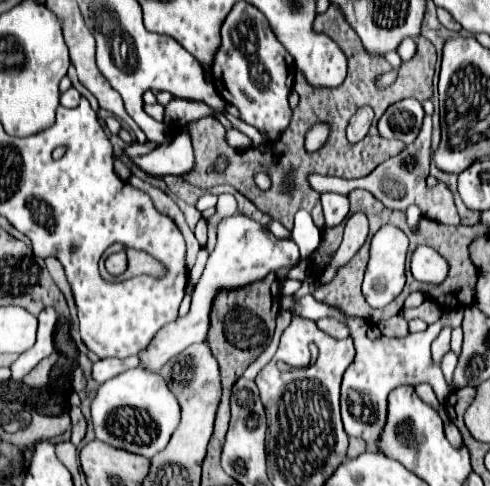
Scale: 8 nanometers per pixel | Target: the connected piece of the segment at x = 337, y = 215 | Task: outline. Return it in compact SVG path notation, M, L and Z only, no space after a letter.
M327 192L321 196L323 204L323 214L325 214L325 226L333 228L339 226L347 216L349 216L349 198L341 194Z

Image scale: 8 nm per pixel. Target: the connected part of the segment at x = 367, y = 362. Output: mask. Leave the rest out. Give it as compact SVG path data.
M305 296L305 298L301 298L297 310L299 310L301 316L305 316L305 318L309 318L309 320L335 318L335 320L343 322L343 324L349 328L349 338L353 338L353 344L355 344L355 350L357 350L355 362L345 370L345 374L343 374L343 384L341 384L341 416L343 416L345 432L347 432L349 436L361 436L361 438L367 442L367 446L373 446L373 450L375 450L377 436L379 436L379 432L381 432L381 428L383 428L383 420L385 420L385 414L387 414L387 394L389 394L393 388L397 388L397 386L415 386L428 382L434 389L438 400L441 403L446 402L449 396L449 387L445 378L443 378L441 368L439 368L439 366L433 362L433 358L431 358L431 344L433 344L433 340L439 336L439 332L441 332L445 326L449 326L449 328L457 328L457 326L461 326L461 322L463 322L463 310L461 310L461 308L459 308L459 310L455 308L455 310L451 310L451 312L445 312L445 314L443 314L435 324L431 324L425 332L411 334L411 336L407 336L407 338L403 338L403 340L391 340L391 338L381 336L377 342L373 342L373 340L369 340L369 338L365 336L365 332L369 330L369 324L367 324L365 318L349 316L349 314L337 310L337 308L331 306L331 304L325 304L325 302L315 300L313 296Z

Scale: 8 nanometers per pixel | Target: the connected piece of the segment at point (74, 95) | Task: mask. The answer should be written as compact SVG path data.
M71 86L67 92L61 94L61 106L65 108L75 108L79 104L79 92Z

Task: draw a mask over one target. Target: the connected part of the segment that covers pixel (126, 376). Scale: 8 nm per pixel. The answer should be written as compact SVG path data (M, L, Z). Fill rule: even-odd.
M137 366L99 386L91 402L91 416L99 440L113 444L115 448L153 458L169 444L173 432L177 430L181 422L181 406L159 372Z

